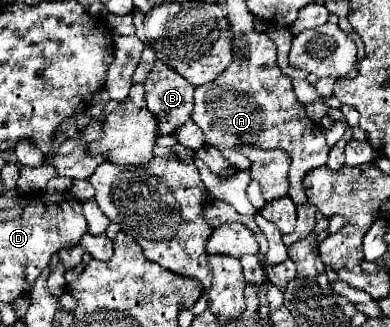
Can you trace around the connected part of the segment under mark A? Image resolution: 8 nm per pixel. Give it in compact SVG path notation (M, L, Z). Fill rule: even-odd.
M245 32L237 48L247 48L245 58L235 58L229 68L217 76L217 80L195 88L195 108L191 118L203 130L205 144L220 150L223 159L238 171L247 170L250 166L249 160L240 152L243 145L263 150L285 150L291 158L287 176L289 198L301 206L307 202L303 176L313 166L323 166L328 159L329 146L325 134L321 132L321 126L307 118L305 106L295 98L291 78L279 70L275 44L267 34Z

